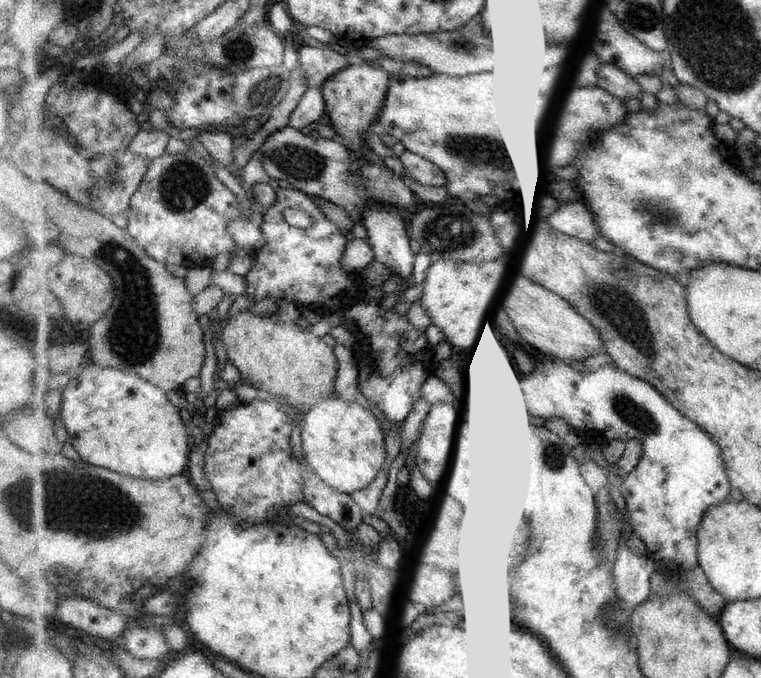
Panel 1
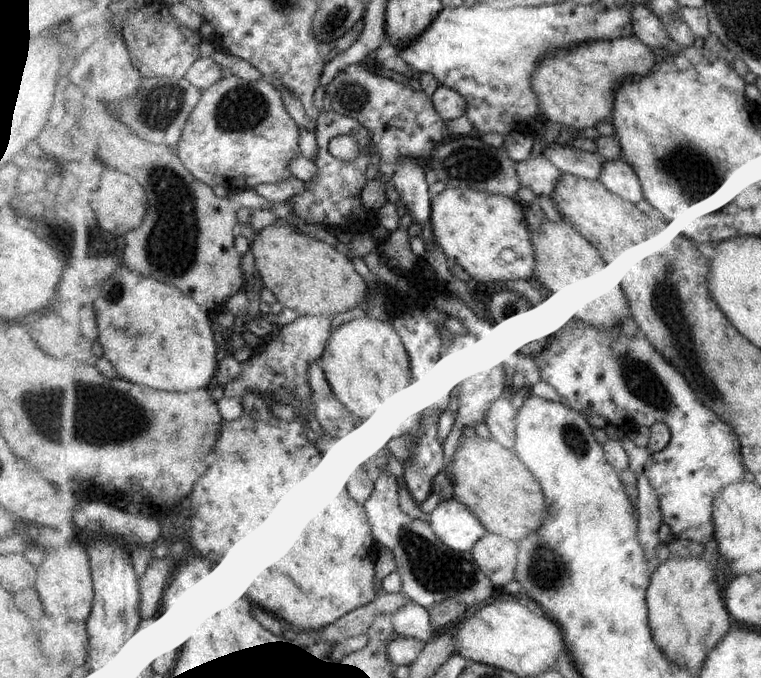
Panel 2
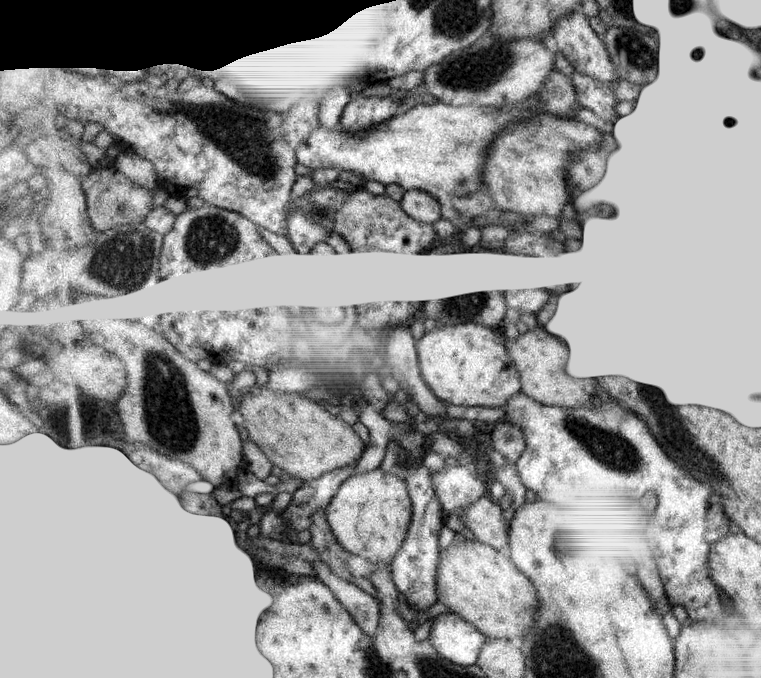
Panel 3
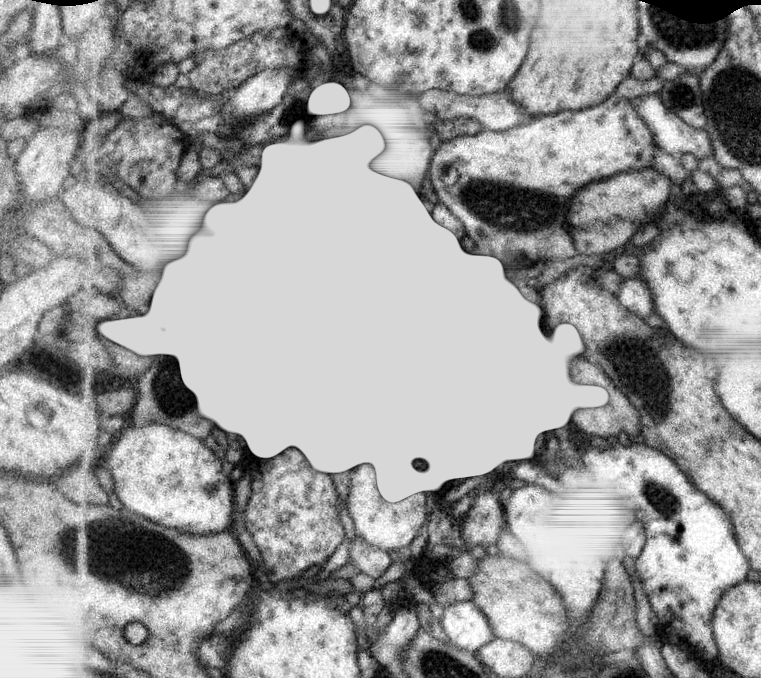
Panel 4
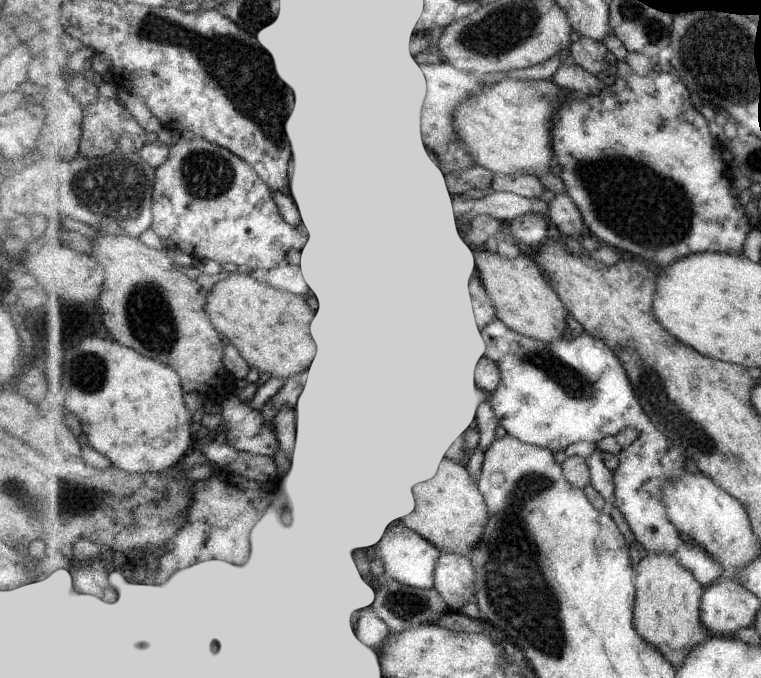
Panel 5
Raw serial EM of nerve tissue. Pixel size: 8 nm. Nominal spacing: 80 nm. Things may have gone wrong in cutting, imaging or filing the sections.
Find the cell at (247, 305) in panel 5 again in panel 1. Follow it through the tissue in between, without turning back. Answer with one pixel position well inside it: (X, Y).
(274, 356)

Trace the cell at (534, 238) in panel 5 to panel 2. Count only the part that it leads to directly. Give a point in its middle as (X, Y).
(539, 176)

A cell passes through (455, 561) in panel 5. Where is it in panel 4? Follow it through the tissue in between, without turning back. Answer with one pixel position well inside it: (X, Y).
(509, 661)

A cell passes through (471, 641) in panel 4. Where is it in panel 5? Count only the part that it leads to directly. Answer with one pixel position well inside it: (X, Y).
(409, 558)

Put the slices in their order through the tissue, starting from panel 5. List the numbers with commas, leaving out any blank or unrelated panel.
5, 3, 2, 1, 4

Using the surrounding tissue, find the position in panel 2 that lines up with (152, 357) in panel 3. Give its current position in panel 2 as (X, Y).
(169, 182)

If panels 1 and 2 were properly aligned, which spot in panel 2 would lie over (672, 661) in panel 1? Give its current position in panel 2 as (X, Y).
(676, 637)

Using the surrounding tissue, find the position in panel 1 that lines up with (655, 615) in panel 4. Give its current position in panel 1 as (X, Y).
(640, 544)

